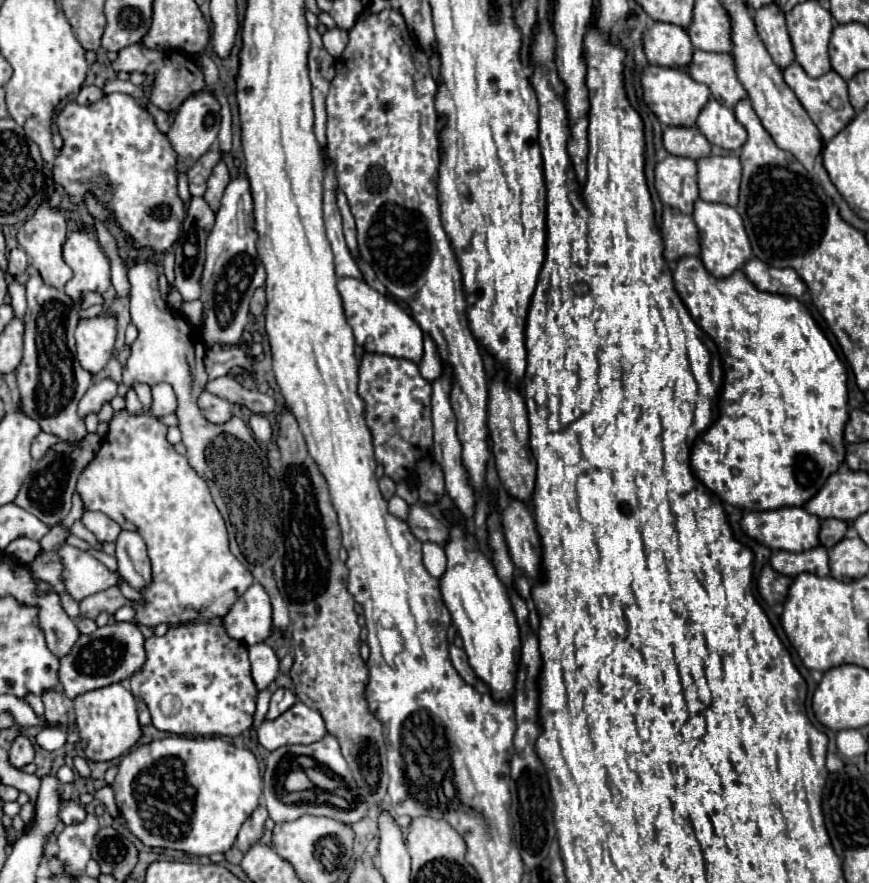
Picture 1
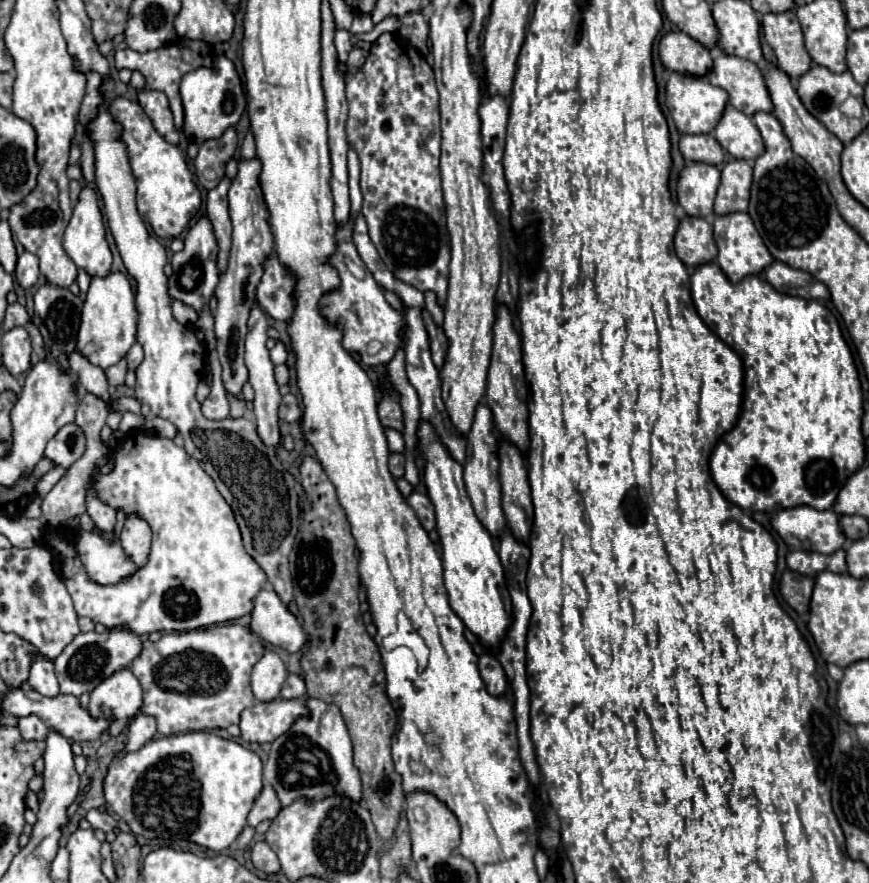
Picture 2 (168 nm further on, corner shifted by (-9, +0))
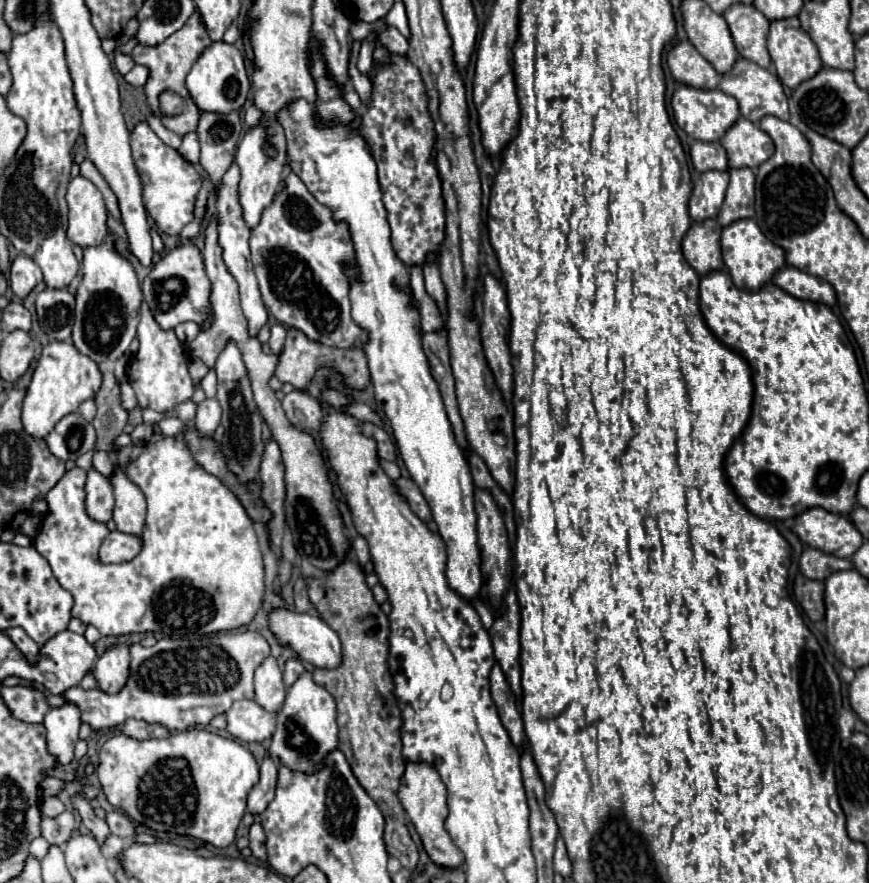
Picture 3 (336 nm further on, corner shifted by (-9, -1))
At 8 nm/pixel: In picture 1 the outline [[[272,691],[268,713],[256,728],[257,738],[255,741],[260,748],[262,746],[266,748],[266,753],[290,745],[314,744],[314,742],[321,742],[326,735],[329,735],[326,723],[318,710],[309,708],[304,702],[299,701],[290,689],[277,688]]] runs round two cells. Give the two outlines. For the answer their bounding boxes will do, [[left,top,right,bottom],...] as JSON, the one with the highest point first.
[[265,688,298,720],[255,700,329,753]]

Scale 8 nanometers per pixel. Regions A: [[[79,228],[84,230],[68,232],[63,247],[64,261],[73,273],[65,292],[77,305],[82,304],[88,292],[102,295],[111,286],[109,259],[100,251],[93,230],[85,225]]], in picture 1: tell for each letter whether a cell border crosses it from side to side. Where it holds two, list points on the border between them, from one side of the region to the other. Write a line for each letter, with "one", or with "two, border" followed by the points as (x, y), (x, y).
A: one

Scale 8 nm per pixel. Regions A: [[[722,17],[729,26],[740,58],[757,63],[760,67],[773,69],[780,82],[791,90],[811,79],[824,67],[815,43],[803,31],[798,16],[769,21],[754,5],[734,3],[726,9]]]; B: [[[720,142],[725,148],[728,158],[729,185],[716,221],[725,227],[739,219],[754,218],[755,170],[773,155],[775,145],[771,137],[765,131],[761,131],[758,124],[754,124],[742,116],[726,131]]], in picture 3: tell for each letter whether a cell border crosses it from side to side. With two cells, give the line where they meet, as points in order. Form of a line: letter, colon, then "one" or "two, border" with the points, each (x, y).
A: two, border (770, 21), (765, 38), (765, 46), (773, 68)
B: two, border (728, 168), (748, 166), (754, 171)

